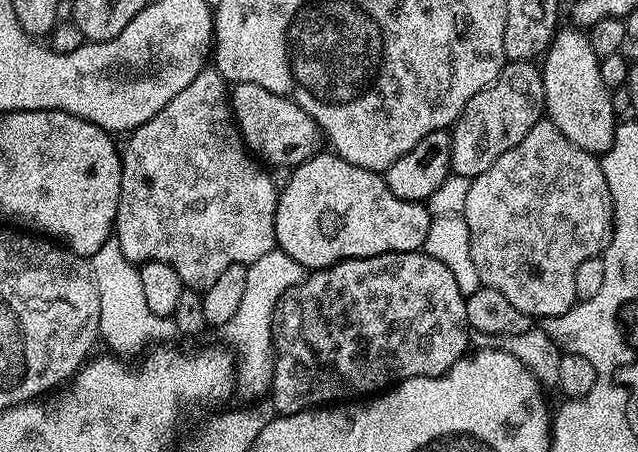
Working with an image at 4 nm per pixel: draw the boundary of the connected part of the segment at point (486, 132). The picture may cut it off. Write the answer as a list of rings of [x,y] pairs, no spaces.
[[[531,60],[505,63],[498,78],[482,89],[461,110],[452,125],[452,172],[469,178],[482,174],[506,154],[545,115],[544,78],[541,69]]]

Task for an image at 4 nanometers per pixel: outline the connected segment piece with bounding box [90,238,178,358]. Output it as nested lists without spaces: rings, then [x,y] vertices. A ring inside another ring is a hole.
[[[109,238],[90,258],[92,277],[98,286],[100,299],[100,340],[108,343],[113,353],[124,358],[132,358],[135,352],[143,353],[153,346],[163,345],[177,339],[176,323],[171,316],[154,314],[146,302],[146,293],[142,291],[142,278],[137,265],[122,254],[115,239]]]

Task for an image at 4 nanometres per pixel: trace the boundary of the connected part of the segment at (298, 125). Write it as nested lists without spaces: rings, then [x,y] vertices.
[[[238,84],[231,89],[230,103],[236,127],[240,130],[249,152],[269,165],[295,166],[306,162],[321,151],[322,133],[320,127],[293,100],[274,94],[257,84]]]

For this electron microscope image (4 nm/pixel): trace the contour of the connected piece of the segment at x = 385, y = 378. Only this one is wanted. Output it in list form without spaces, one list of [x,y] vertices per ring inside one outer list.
[[[423,250],[419,252],[387,252],[377,256],[367,256],[361,260],[340,260],[328,268],[317,268],[305,275],[298,286],[286,290],[277,302],[272,319],[272,387],[270,399],[277,413],[293,416],[296,412],[306,412],[313,408],[331,405],[333,402],[348,402],[353,398],[364,398],[369,394],[379,394],[402,380],[415,376],[441,376],[448,372],[454,362],[469,351],[468,319],[466,318],[466,298],[454,280],[450,266],[442,266],[438,258],[430,258]]]

